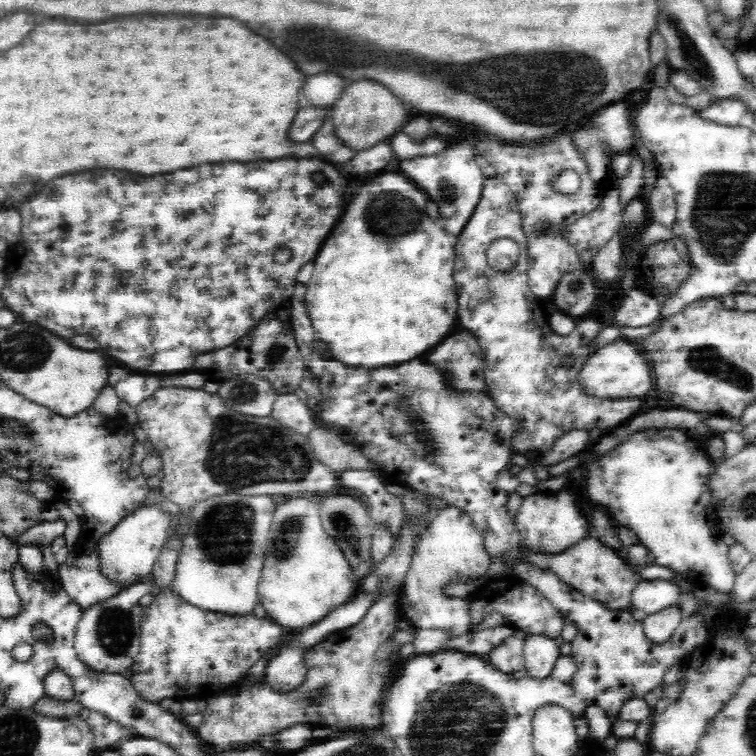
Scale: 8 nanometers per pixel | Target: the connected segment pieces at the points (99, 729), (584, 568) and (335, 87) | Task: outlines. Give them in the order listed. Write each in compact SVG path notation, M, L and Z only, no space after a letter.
M90 709L80 712L80 717L86 719L96 738L96 750L120 750L124 742L138 737L138 732L133 727L125 727L102 713Z
M584 538L582 542L567 548L560 554L546 554L530 551L523 547L523 558L540 570L552 571L562 582L565 582L582 595L603 603L604 606L615 610L632 609L632 592L642 581L629 565L625 565L614 550L596 538Z
M320 72L306 80L304 86L304 100L302 106L314 104L314 106L331 107L341 95L348 80L340 78L334 72Z

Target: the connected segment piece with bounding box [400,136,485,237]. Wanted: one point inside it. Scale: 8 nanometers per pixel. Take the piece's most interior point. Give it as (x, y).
(452, 179)

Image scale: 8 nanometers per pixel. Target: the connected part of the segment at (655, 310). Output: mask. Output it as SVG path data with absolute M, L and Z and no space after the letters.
M633 288L624 298L616 310L613 320L620 327L638 328L648 326L659 318L661 311L656 297L650 292Z

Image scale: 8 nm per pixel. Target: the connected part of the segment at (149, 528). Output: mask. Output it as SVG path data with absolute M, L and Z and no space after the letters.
M147 506L134 509L98 543L99 563L108 578L122 583L124 587L144 579L153 572L156 558L160 556L167 541L167 531L171 526L172 516L158 506Z

